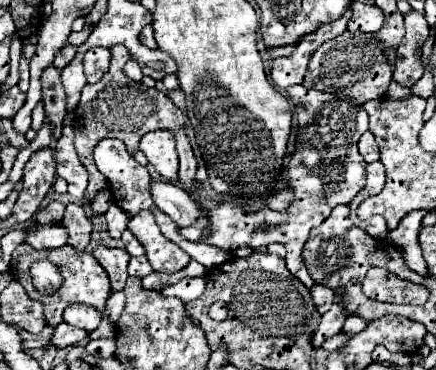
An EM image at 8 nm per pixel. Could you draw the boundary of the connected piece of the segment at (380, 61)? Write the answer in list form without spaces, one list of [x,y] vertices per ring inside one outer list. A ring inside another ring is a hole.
[[[344,31],[340,37],[326,41],[322,47],[318,47],[318,51],[310,59],[302,85],[324,93],[342,93],[354,97],[360,105],[364,105],[370,99],[384,97],[390,81],[392,67],[388,65],[388,59],[382,53],[380,45],[374,43],[374,35]]]

